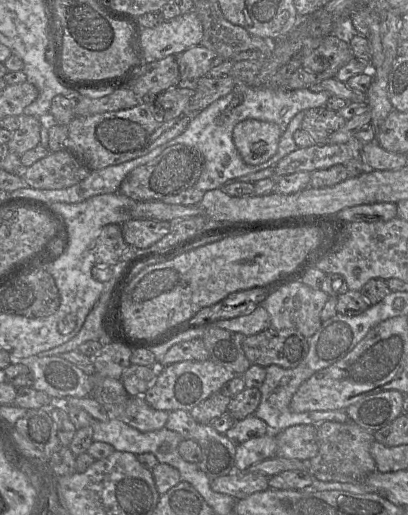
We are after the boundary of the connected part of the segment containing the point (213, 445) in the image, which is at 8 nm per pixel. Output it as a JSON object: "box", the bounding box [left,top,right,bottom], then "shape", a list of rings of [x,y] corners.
{"box":[165,411,236,480],"shape":[[[188,411],[169,412],[165,428],[178,432],[184,439],[192,439],[201,448],[199,468],[210,480],[235,472],[236,443],[217,432],[211,424],[202,424]]]}

